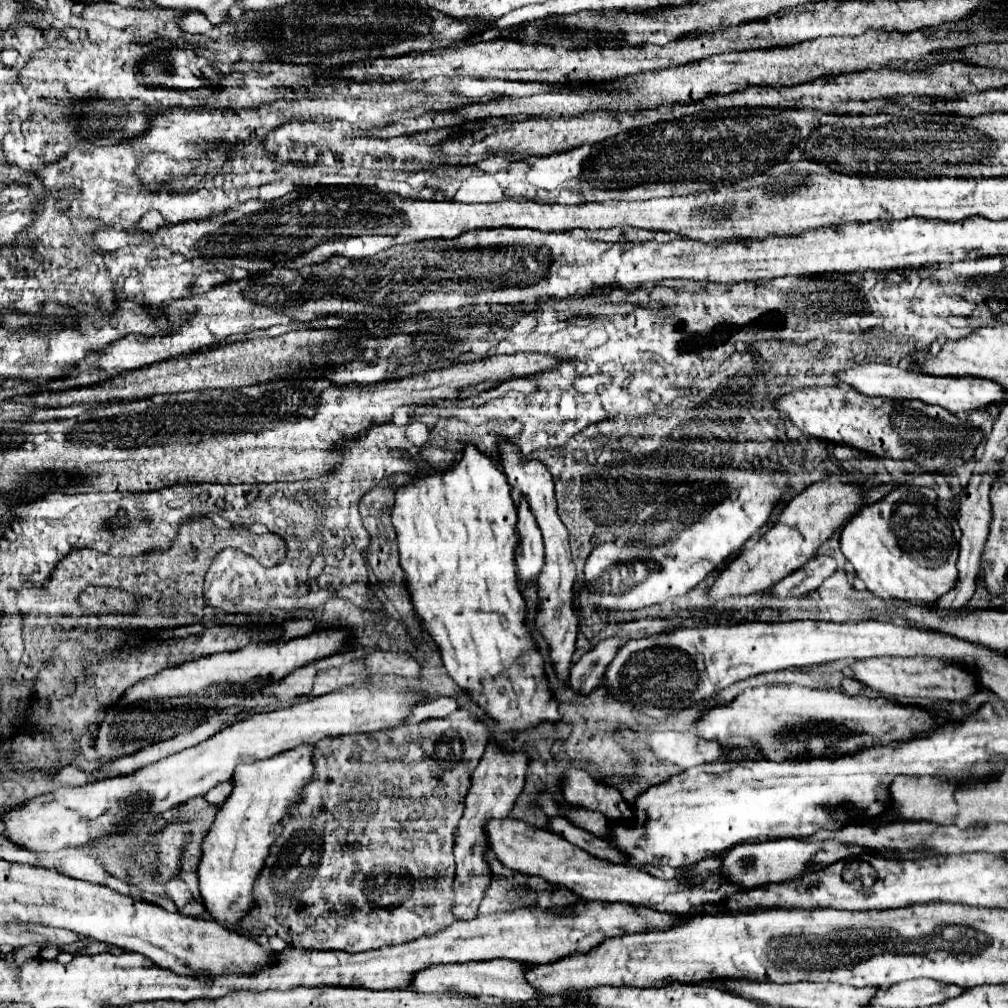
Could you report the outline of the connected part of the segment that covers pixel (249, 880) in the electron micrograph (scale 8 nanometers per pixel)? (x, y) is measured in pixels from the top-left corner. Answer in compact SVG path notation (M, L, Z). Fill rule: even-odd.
M299 745L295 749L273 755L271 759L261 759L261 761L237 765L233 779L231 779L233 781L231 795L219 807L209 833L205 835L205 839L201 843L201 859L197 863L197 877L199 877L201 901L205 907L203 917L211 917L213 921L219 921L227 927L235 927L245 919L245 915L249 915L249 911L255 907L253 883L255 883L257 875L261 873L261 869L265 867L265 859L269 857L269 849L273 847L275 839L283 831L281 819L289 813L289 809L295 803L299 803L303 789L311 783L313 771L315 771L313 745Z

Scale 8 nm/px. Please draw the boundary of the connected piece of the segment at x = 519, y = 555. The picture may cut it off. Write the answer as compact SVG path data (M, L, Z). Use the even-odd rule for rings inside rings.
M521 497L521 503L519 503L517 531L519 531L519 543L515 549L515 563L519 569L521 581L529 583L537 579L543 567L543 539L525 497Z

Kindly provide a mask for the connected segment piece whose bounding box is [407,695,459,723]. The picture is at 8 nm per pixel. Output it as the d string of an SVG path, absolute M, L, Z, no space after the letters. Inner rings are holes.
M441 695L441 697L437 697L435 701L431 701L431 703L423 703L423 707L417 707L415 709L415 715L411 717L411 719L407 719L409 723L413 721L413 723L417 723L417 721L423 721L423 719L431 719L431 717L447 717L447 715L451 715L455 709L459 707L459 703L457 703L457 697L453 697L453 695Z

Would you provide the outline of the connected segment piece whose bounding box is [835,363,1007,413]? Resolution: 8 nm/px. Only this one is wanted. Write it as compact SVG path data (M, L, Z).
M867 363L867 365L855 365L853 369L835 373L835 379L839 379L843 385L853 387L855 391L863 395L875 395L875 397L889 397L889 399L921 399L929 405L941 405L943 409L951 413L967 413L973 409L983 409L991 403L1001 403L1005 397L1003 389L987 379L977 377L931 377L919 371L907 371L897 365L889 363Z

